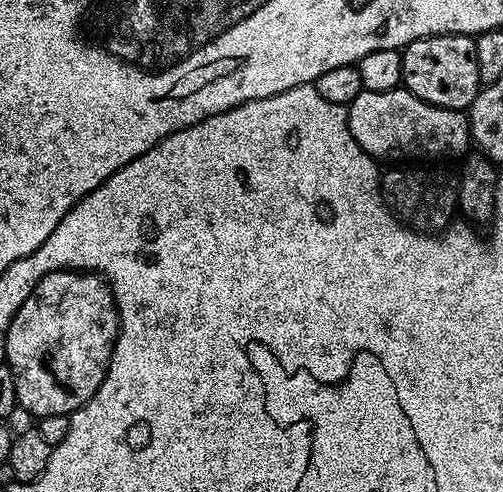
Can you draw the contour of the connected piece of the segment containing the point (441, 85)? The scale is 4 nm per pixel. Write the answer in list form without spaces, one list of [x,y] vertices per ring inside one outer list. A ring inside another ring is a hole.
[[[428,36],[406,44],[401,52],[403,58],[402,85],[411,94],[423,98],[423,102],[431,102],[444,108],[468,109],[473,99],[481,91],[483,85],[479,78],[479,62],[475,58],[475,39],[471,36]]]

